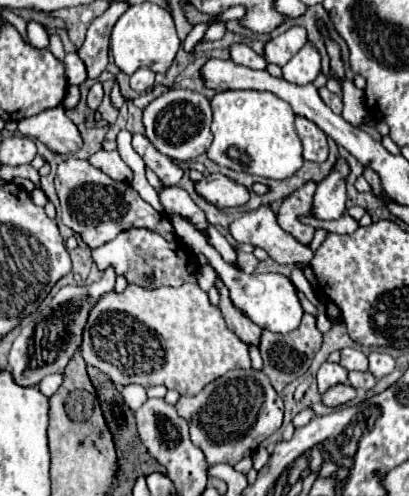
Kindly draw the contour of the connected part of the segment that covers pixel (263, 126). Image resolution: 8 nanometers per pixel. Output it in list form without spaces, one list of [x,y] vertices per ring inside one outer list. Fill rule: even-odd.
[[[258,90],[218,92],[212,98],[212,112],[214,112],[214,118],[212,118],[214,142],[206,154],[216,164],[232,168],[236,172],[246,170],[250,174],[264,176],[264,178],[276,178],[276,180],[292,176],[302,166],[302,162],[304,162],[302,160],[302,144],[300,144],[300,138],[294,128],[294,112],[288,102],[280,100],[272,92],[258,92]]]

